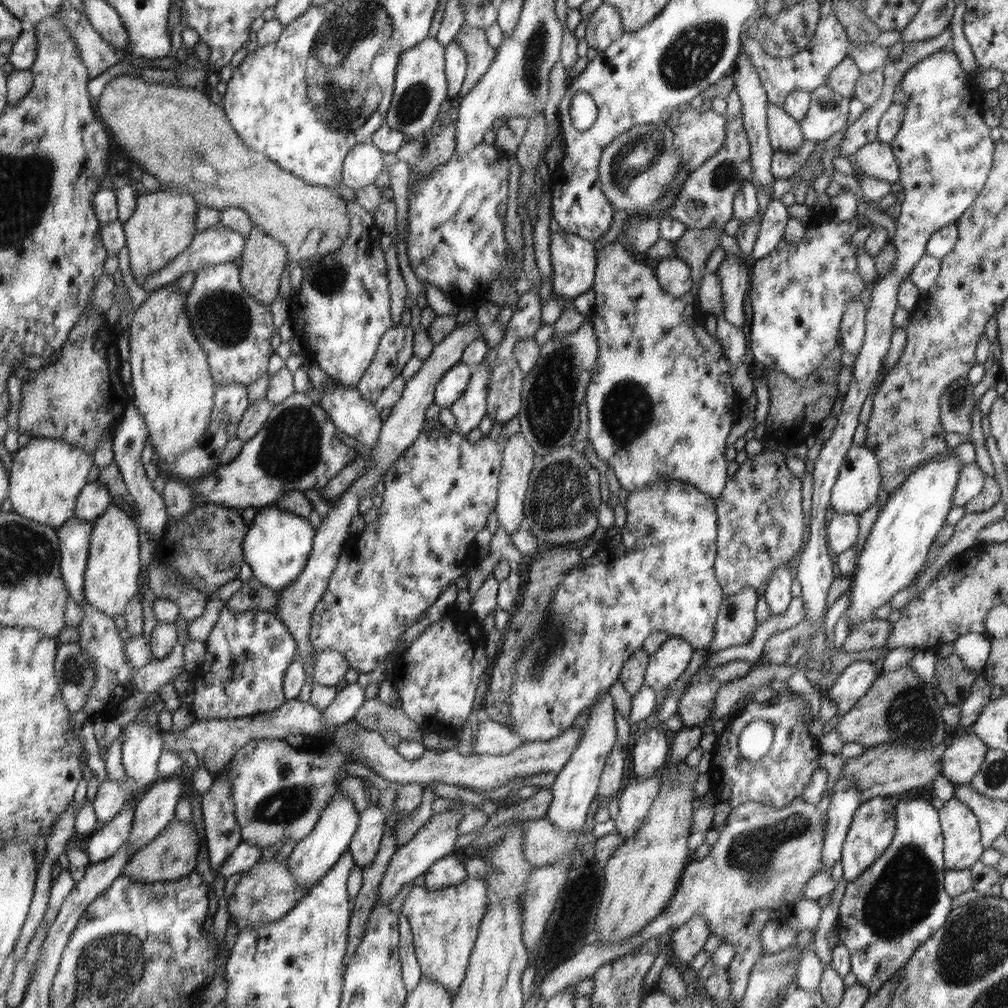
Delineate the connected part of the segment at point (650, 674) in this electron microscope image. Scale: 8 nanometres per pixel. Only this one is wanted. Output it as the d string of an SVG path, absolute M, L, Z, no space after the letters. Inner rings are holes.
M668 637L660 648L651 655L644 685L662 692L669 684L676 682L688 668L694 647L680 637Z

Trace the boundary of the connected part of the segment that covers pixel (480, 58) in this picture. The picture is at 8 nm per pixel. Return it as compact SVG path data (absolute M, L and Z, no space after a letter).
M469 27L469 33L460 29L453 40L467 54L467 76L461 95L468 94L476 83L488 72L495 61L496 50L488 44L484 29Z

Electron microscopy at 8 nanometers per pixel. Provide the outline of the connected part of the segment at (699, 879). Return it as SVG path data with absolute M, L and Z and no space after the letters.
M801 796L782 809L754 801L738 805L728 816L707 857L689 862L677 894L660 917L646 926L638 937L622 945L588 944L580 948L578 954L558 964L546 975L539 986L538 995L548 1000L560 990L591 979L602 965L635 952L650 938L664 935L668 928L675 930L696 916L704 916L710 932L736 949L736 956L726 971L730 977L731 1001L739 1005L747 992L752 969L764 954L760 932L768 922L787 923L793 914L793 907L803 899L803 887L816 874L824 871L823 848L827 824L828 812L818 812L816 804L806 802Z

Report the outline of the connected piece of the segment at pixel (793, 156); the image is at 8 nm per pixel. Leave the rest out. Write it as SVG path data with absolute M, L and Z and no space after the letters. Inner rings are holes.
M804 140L796 152L773 152L771 160L771 169L775 179L785 178L791 180L795 177L796 172L803 167L808 156L814 152L817 142L813 140Z

